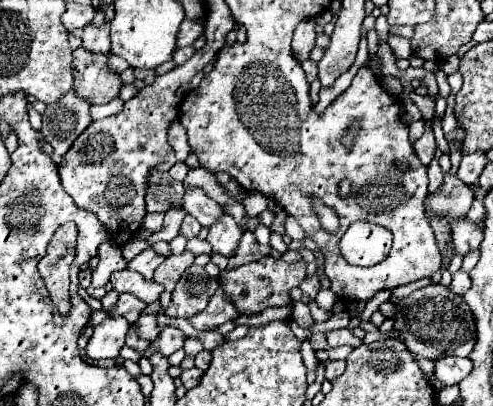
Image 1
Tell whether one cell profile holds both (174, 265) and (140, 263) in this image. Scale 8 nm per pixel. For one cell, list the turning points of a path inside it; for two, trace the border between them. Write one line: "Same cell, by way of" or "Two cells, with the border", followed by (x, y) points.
Two cells, with the border (152, 279), (155, 268), (157, 268), (157, 266), (160, 266), (166, 260), (166, 258)

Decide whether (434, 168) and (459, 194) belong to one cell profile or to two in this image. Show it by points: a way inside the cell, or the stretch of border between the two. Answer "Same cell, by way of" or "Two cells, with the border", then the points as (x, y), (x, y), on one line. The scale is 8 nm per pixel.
Two cells, with the border (428, 195), (436, 194), (441, 189), (441, 186), (444, 182), (444, 175)

